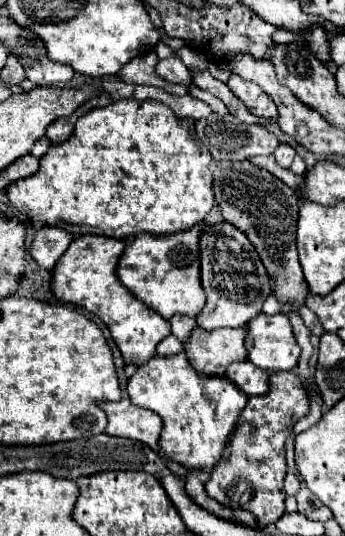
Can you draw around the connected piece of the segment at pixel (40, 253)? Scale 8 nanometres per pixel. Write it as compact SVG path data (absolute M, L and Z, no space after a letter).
M43 226L31 244L31 256L41 268L53 270L57 260L69 248L71 240L73 234L69 234L67 230L59 230L57 226Z

